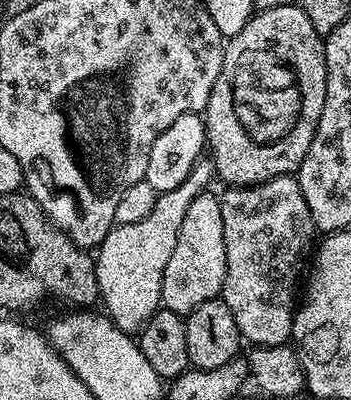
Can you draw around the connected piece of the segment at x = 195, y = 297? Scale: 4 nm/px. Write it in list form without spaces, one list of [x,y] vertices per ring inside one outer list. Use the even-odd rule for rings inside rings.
[[[203,190],[184,214],[184,223],[180,226],[180,234],[176,242],[176,250],[172,250],[172,258],[168,258],[168,266],[162,271],[162,303],[161,307],[183,314],[196,310],[200,302],[208,302],[221,297],[224,278],[226,277],[226,247],[224,246],[224,218],[220,218],[220,199],[213,196],[213,191]]]

